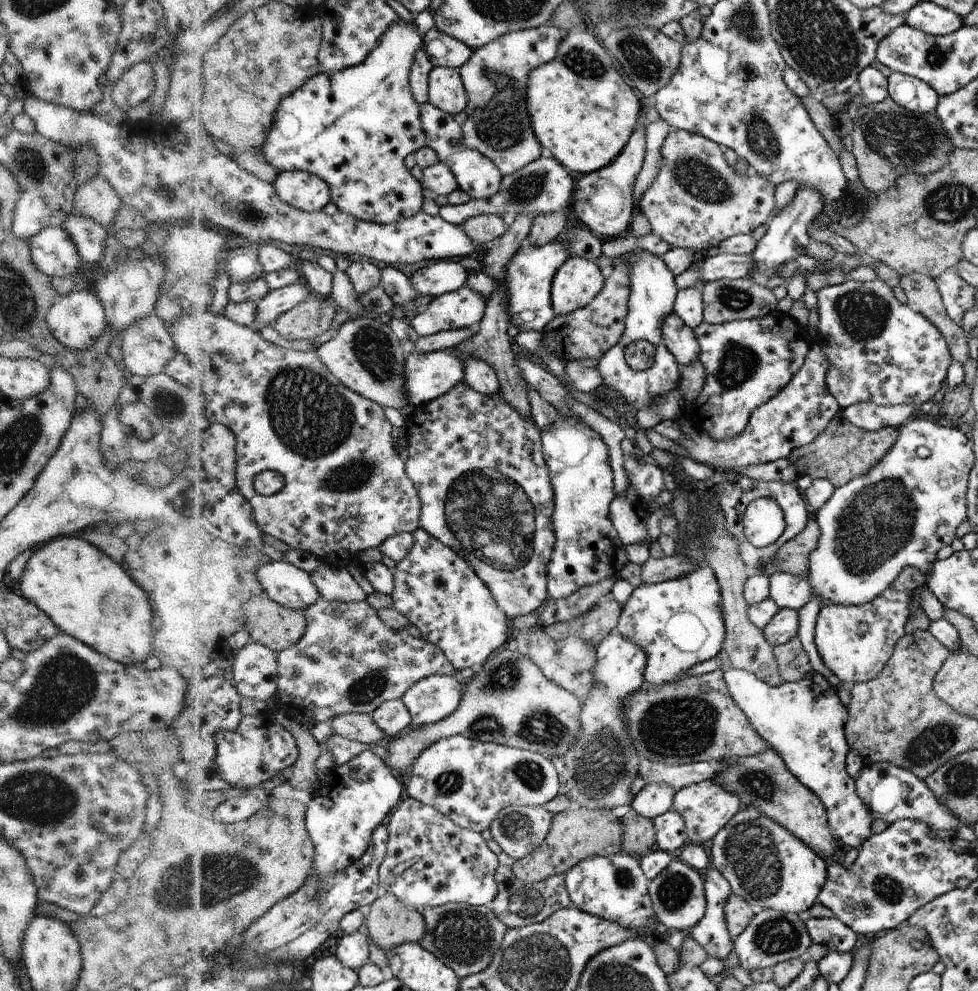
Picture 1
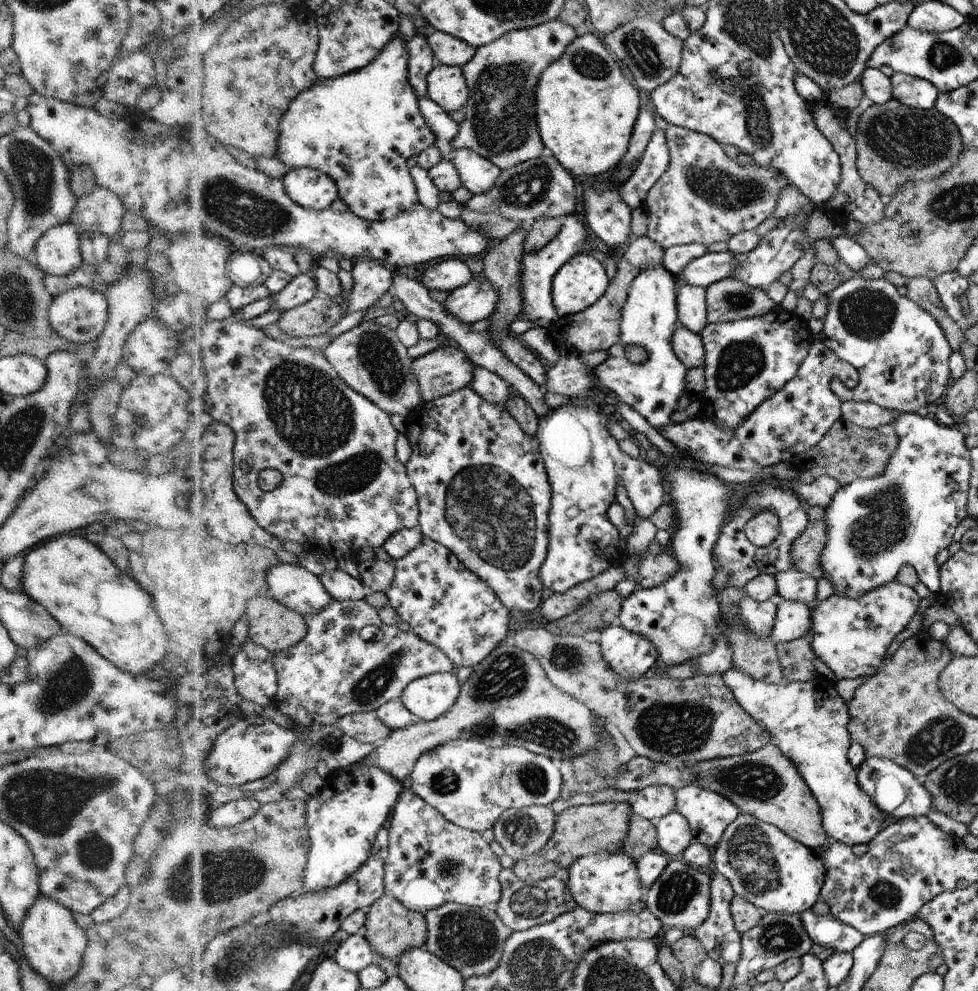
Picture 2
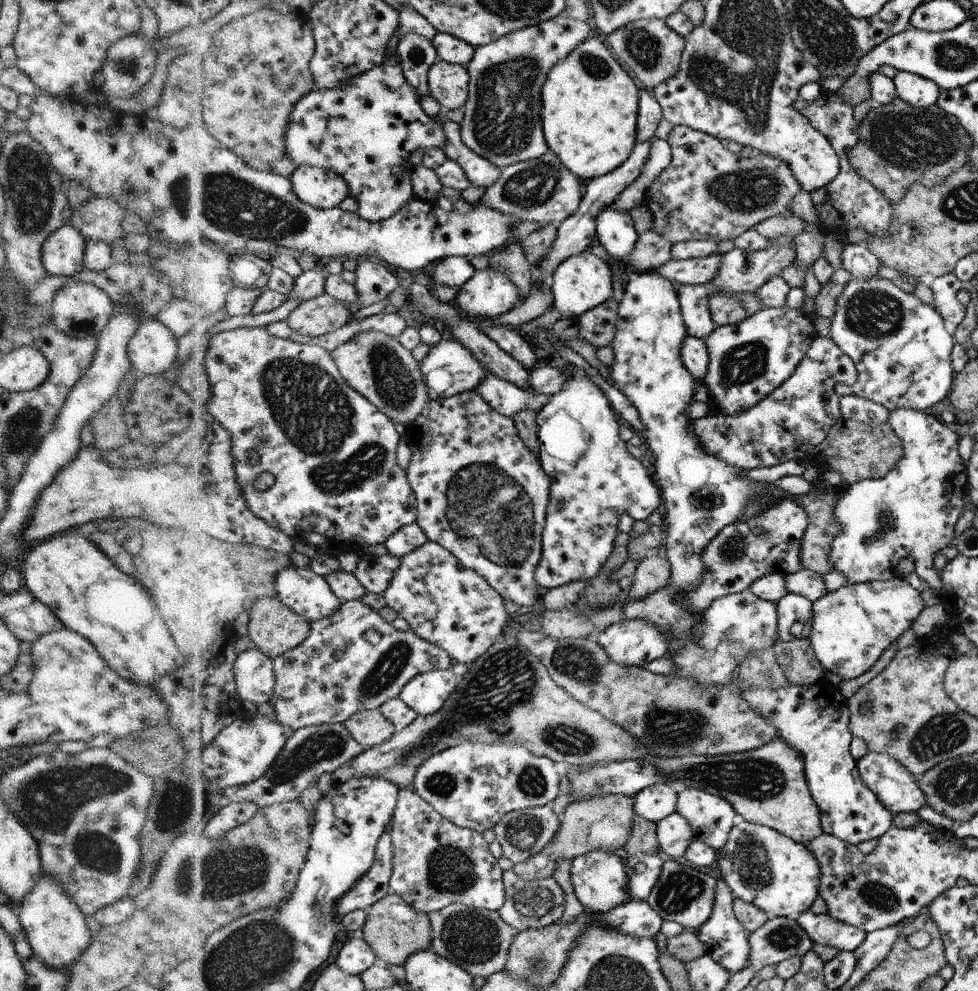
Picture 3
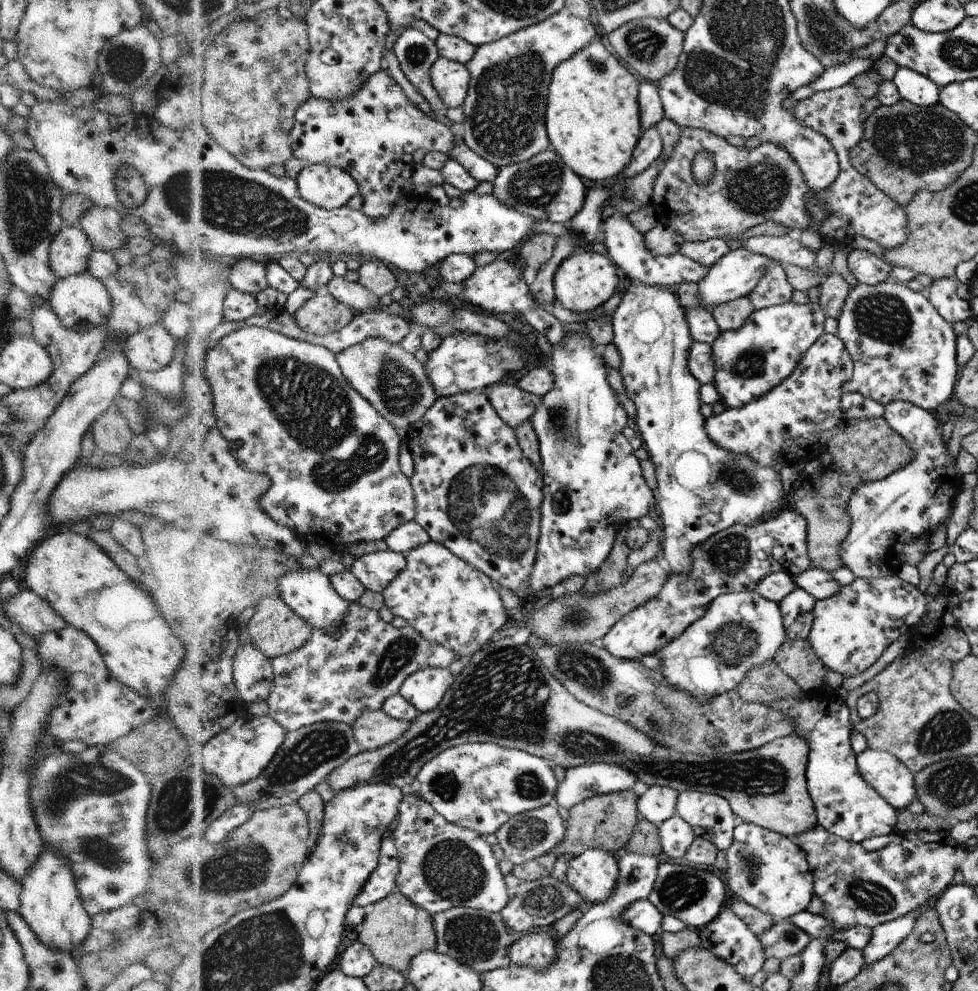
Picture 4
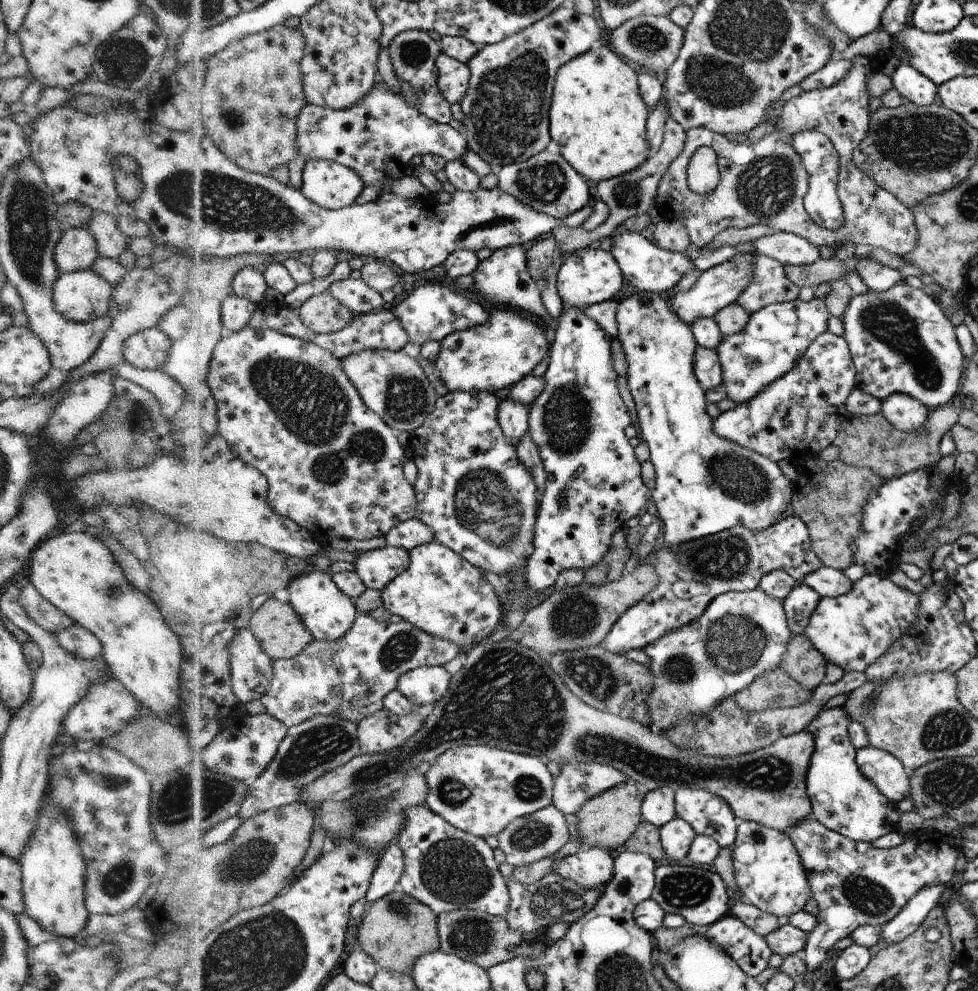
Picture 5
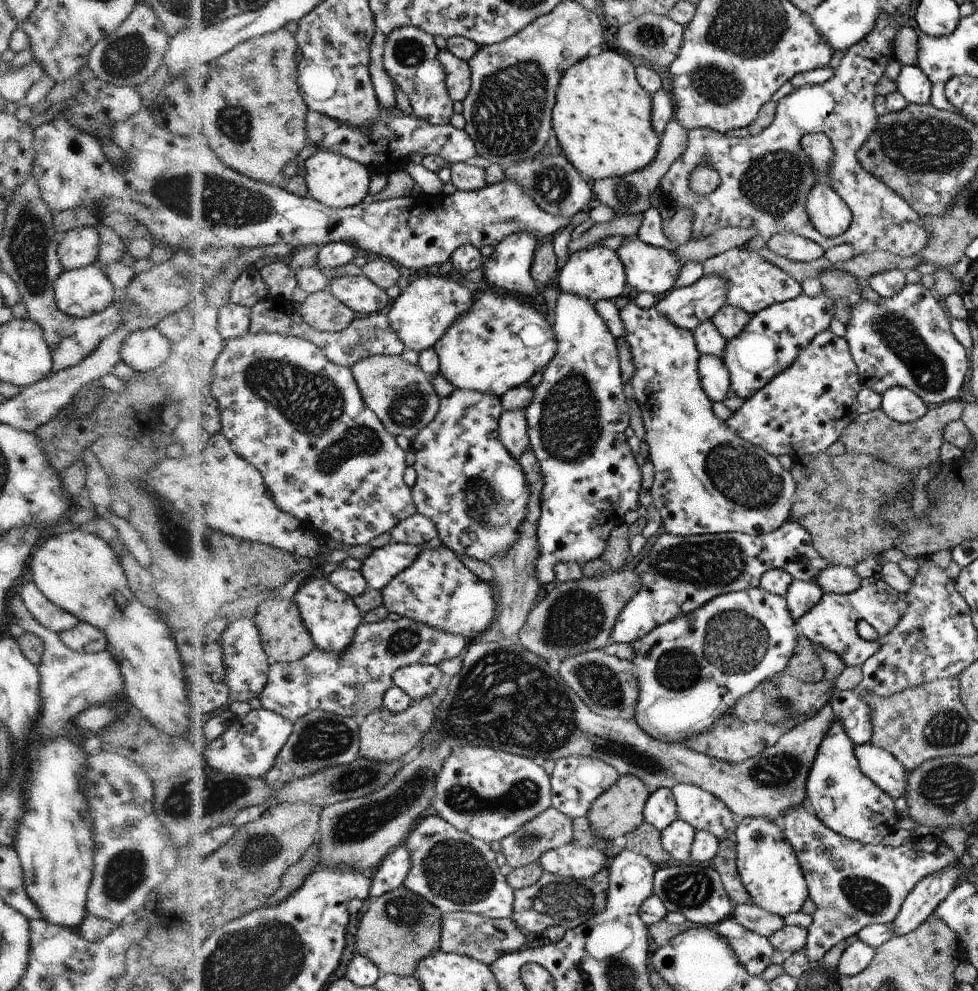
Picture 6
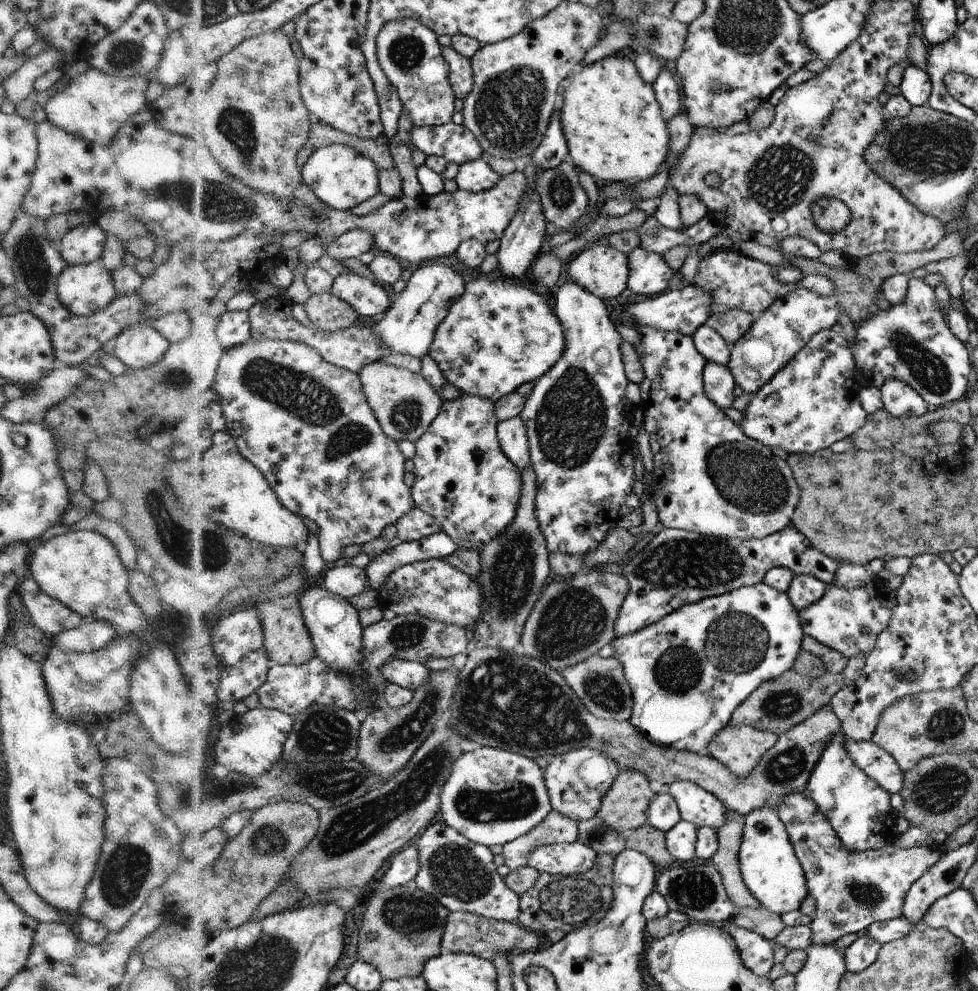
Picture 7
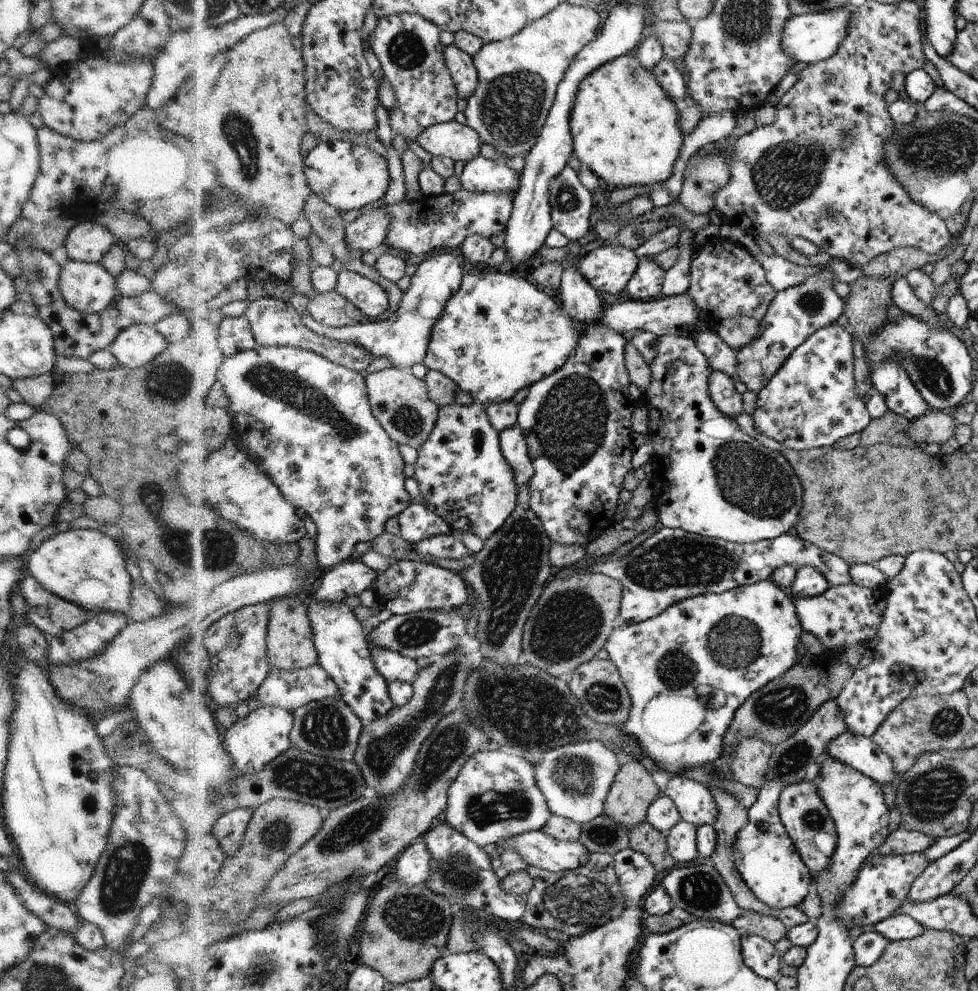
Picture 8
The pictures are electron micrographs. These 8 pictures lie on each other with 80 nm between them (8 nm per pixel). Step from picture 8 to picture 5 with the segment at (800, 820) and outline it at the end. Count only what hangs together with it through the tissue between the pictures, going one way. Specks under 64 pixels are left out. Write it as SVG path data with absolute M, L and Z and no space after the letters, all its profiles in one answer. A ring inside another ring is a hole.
M812 816L804 819L796 826L786 830L792 842L798 848L810 877L811 896L817 900L819 911L816 915L818 924L816 929L807 934L807 941L801 954L804 957L807 972L812 973L820 969L827 960L829 950L841 938L846 938L859 926L882 926L898 916L904 905L919 893L920 889L930 885L948 885L954 878L954 864L958 852L952 844L948 844L942 838L933 836L930 842L925 835L907 835L907 838L898 846L889 849L876 849L866 841L853 841L844 835L828 830L821 822Z

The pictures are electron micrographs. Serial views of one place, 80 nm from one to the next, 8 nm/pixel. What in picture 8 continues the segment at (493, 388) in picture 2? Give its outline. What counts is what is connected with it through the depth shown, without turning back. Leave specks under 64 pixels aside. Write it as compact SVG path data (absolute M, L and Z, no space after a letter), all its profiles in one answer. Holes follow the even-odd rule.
M518 424L499 431L499 434L503 454L515 470L517 486L528 485L535 469L527 446L527 435Z

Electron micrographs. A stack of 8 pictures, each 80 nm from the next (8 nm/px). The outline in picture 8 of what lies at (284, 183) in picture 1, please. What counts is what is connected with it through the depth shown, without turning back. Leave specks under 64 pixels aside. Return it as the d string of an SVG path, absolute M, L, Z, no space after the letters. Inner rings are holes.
M338 139L320 142L307 156L307 175L312 188L321 199L332 204L341 213L360 210L388 192L391 181L391 167L378 152L352 144L352 141Z

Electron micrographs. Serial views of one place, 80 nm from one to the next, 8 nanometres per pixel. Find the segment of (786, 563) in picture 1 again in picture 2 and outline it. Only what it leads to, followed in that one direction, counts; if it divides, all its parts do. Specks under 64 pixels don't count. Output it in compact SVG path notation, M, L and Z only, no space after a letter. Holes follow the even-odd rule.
M811 507L808 510L810 525L791 547L793 569L818 580L823 577L819 564L827 545L826 510Z

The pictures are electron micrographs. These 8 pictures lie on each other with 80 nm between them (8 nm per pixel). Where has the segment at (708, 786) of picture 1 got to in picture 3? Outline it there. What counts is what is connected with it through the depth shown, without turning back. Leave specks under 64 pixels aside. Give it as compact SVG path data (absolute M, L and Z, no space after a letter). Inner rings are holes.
M694 788L678 790L678 814L683 815L691 824L694 832L694 840L702 840L716 851L720 851L727 845L731 830L734 828L734 815L738 812L726 799L709 794L707 791Z

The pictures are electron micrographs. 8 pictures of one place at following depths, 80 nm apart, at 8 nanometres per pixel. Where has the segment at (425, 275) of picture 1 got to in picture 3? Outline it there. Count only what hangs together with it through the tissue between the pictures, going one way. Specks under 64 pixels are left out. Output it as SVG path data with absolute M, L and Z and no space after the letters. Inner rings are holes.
M452 256L440 262L433 277L440 286L462 287L474 277L476 269L472 266L470 258Z

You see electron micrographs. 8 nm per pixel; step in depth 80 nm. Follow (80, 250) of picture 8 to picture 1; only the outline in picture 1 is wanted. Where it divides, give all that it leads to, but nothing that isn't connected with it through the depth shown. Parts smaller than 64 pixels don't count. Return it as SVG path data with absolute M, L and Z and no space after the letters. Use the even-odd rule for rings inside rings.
M48 227L32 237L30 251L34 266L49 278L63 278L76 273L81 261L68 230Z

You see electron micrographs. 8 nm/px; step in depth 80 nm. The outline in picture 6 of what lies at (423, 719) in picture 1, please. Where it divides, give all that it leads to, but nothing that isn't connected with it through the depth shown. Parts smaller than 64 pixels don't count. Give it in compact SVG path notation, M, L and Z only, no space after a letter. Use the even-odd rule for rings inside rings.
M410 665L395 674L396 684L416 701L442 693L446 690L447 680L438 665Z

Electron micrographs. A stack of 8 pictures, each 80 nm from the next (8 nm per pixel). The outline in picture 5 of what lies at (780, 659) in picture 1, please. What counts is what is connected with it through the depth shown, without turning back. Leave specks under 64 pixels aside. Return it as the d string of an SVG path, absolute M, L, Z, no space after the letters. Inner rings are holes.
M805 634L796 635L791 638L780 667L796 679L800 686L814 691L824 680L826 660L822 655Z

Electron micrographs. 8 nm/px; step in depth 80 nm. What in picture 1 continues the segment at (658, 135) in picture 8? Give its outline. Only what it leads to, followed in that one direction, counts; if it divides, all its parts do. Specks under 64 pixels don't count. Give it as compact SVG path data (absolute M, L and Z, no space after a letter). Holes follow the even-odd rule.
M571 30L558 56L532 74L528 106L532 106L532 122L536 122L536 138L575 174L588 175L610 166L625 150L640 116L634 90L614 70L608 54L588 30Z

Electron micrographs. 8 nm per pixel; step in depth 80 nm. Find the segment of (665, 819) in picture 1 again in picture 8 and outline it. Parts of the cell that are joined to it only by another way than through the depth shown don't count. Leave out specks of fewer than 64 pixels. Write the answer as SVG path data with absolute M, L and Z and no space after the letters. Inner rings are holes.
M680 819L679 824L674 826L666 835L671 855L678 862L681 862L682 866L693 864L699 860L697 826Z

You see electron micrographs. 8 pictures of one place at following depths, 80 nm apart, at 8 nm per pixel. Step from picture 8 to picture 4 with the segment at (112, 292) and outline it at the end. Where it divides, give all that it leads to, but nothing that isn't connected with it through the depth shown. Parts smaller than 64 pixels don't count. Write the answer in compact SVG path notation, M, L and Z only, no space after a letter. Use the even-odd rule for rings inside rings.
M79 273L58 279L49 296L49 304L60 322L70 328L70 330L83 331L90 330L98 324L106 325L110 312L112 311L112 302L108 288L102 284L102 280L94 278L89 273Z

